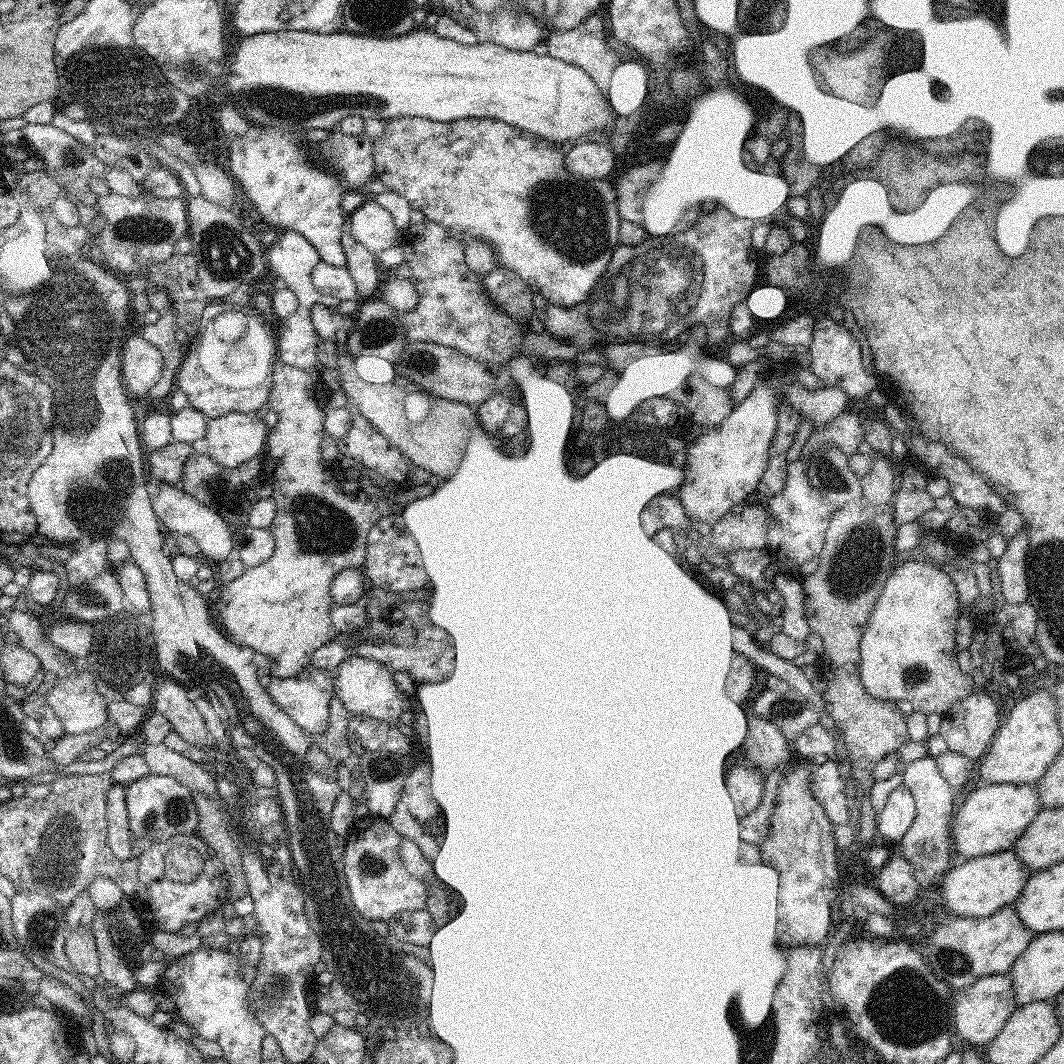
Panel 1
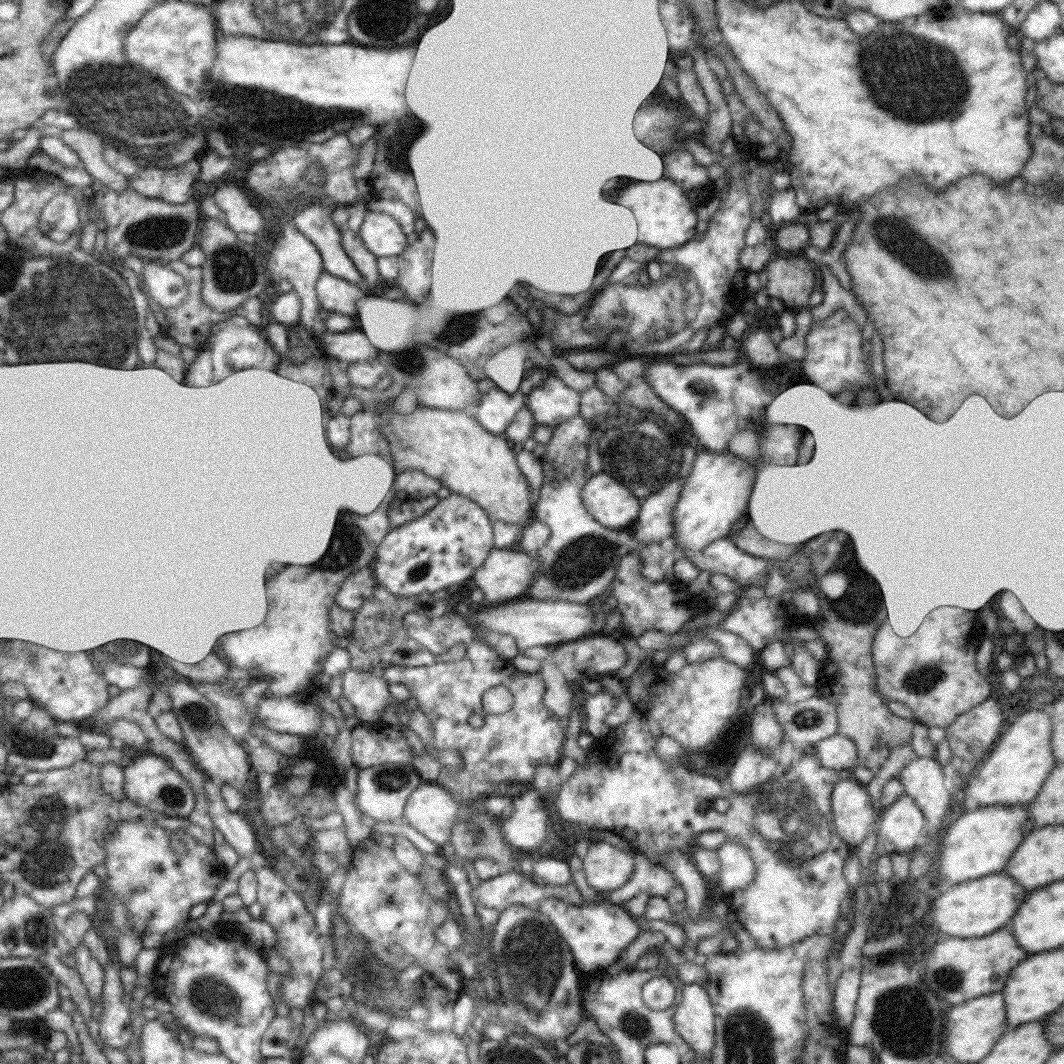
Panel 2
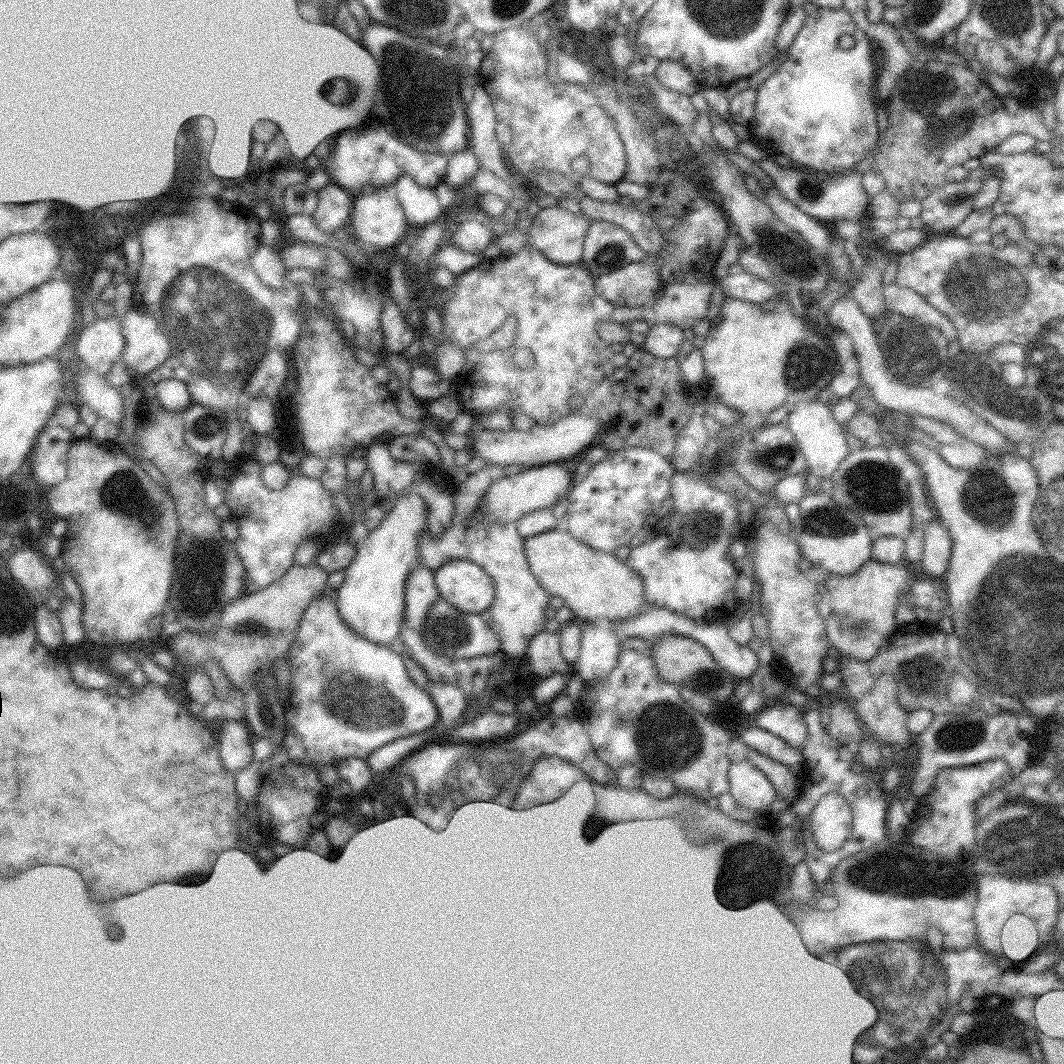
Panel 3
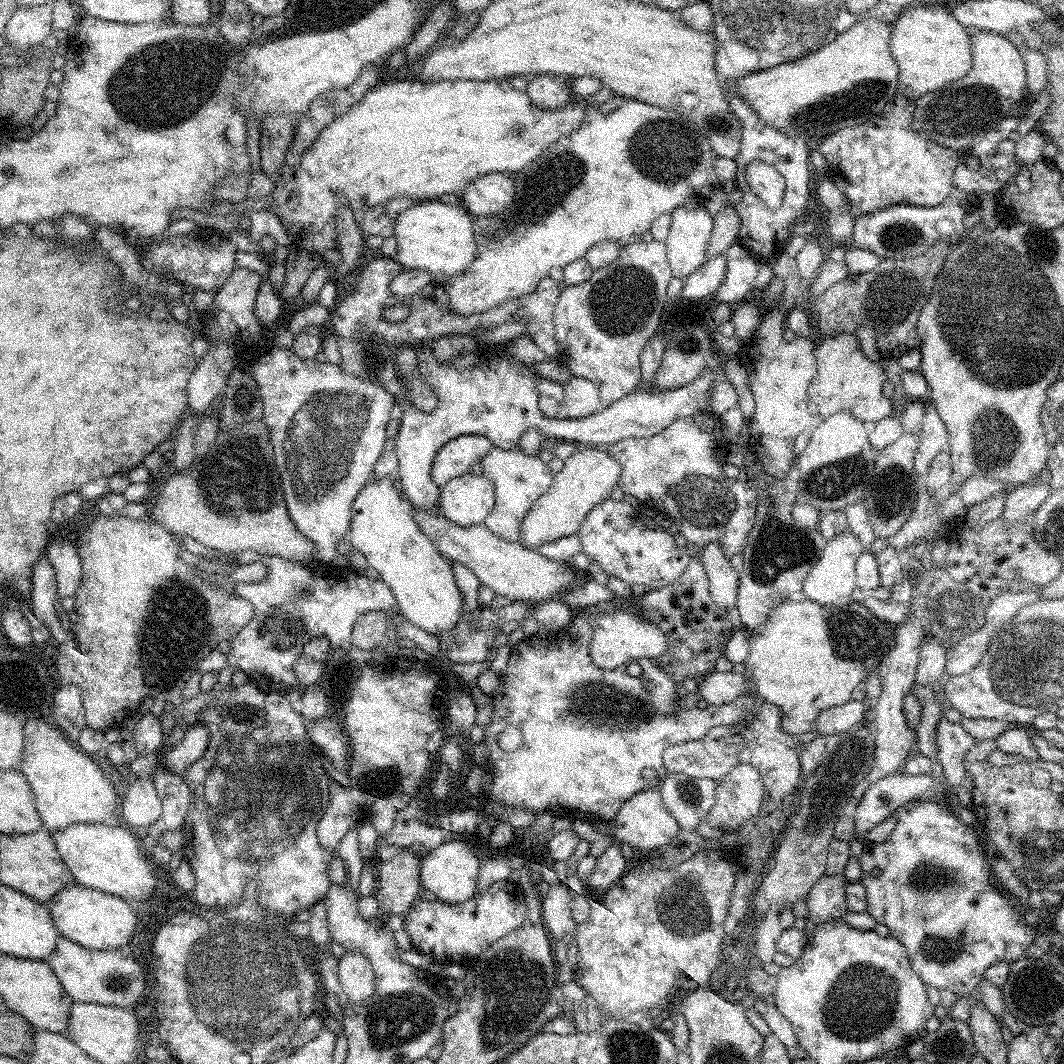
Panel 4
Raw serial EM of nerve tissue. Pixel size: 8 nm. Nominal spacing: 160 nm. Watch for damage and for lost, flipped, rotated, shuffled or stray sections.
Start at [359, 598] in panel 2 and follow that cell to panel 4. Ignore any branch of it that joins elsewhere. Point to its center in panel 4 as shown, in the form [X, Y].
[724, 582]

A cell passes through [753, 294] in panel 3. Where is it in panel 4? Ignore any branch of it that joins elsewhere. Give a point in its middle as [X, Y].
[836, 720]

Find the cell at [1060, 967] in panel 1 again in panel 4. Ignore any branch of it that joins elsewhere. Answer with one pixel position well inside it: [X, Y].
[30, 988]

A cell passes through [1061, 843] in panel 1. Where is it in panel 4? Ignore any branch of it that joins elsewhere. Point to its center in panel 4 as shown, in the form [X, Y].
[29, 864]

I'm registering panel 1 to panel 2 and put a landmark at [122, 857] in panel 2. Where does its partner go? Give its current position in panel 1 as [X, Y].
[126, 868]

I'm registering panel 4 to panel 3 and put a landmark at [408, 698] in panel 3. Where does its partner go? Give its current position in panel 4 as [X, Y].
[383, 408]

